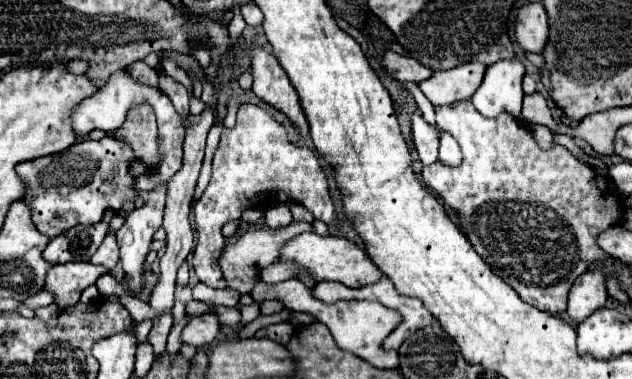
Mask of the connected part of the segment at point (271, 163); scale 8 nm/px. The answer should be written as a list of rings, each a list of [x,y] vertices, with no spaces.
[[[243,104],[237,112],[237,124],[231,130],[223,130],[221,132],[221,140],[219,140],[219,148],[215,152],[213,158],[213,178],[205,190],[205,194],[201,196],[201,200],[193,206],[193,216],[197,222],[197,232],[199,232],[199,240],[197,240],[197,248],[193,252],[193,268],[197,278],[211,286],[211,288],[225,288],[225,278],[221,276],[221,268],[217,268],[217,256],[221,256],[221,248],[223,248],[223,236],[221,236],[221,228],[227,222],[233,220],[241,220],[243,210],[247,208],[261,208],[265,210],[267,204],[277,204],[277,202],[301,202],[315,218],[323,220],[325,224],[335,224],[335,208],[333,208],[333,200],[329,196],[329,184],[327,178],[321,170],[321,166],[317,164],[317,156],[311,150],[305,148],[297,148],[287,140],[287,134],[283,130],[283,126],[279,126],[263,108],[253,106],[253,104]]]

